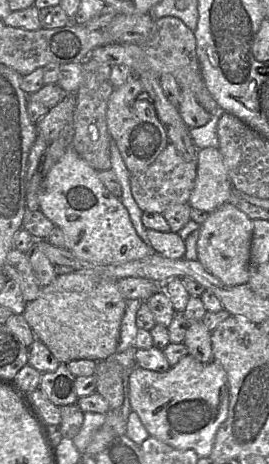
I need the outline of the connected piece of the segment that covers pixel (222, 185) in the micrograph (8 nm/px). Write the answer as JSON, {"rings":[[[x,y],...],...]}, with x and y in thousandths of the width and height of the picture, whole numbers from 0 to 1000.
{"rings":[[[810,319],[736,323],[732,381],[699,440],[784,459],[851,438],[866,399]]]}

